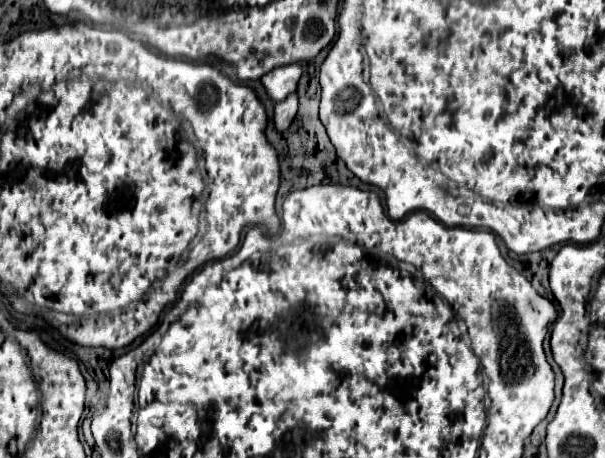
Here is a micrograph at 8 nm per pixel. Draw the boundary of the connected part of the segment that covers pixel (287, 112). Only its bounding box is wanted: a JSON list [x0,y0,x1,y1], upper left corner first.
[275,92,297,132]

